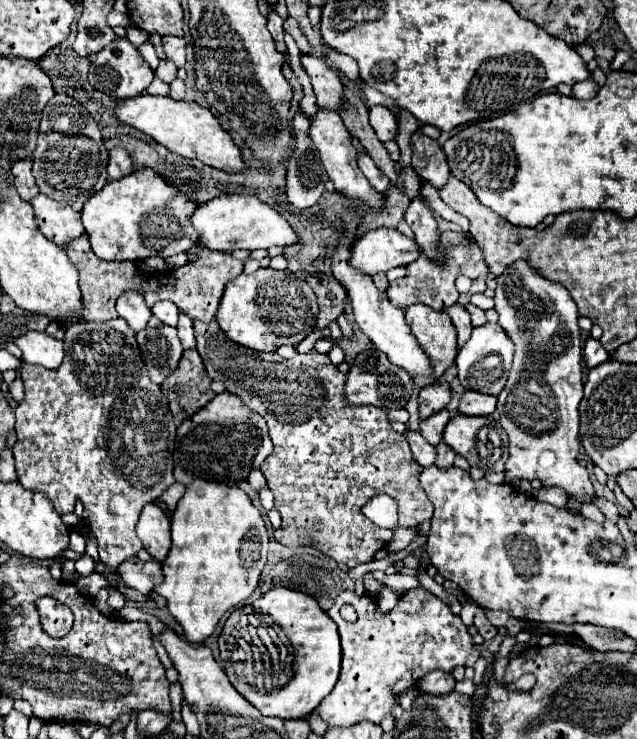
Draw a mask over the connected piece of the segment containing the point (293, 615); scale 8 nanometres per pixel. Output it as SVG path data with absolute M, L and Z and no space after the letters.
M275 587L261 599L257 600L257 609L260 613L269 615L279 627L285 627L285 635L293 645L293 669L295 675L289 683L281 687L273 687L271 691L257 691L245 681L237 681L237 673L233 673L233 661L231 661L231 647L235 643L227 639L227 623L223 627L223 633L219 637L219 651L221 661L225 663L225 673L229 675L231 685L263 715L273 715L279 719L303 719L309 717L309 713L325 699L325 695L331 693L331 689L337 683L339 677L339 665L341 665L341 645L339 645L339 633L333 619L319 607L319 603L299 591Z

